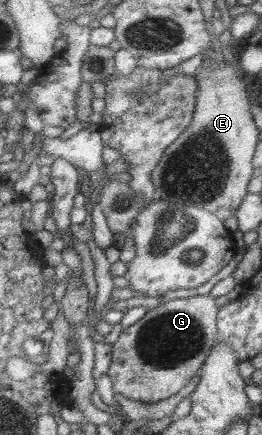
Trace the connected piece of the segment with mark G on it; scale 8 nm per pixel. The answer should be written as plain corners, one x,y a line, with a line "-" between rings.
210,294
172,299
147,310
137,323
125,328
112,346
112,361
108,375
120,395
146,403
159,403
176,395
190,380
196,380
204,360
217,341
217,298

